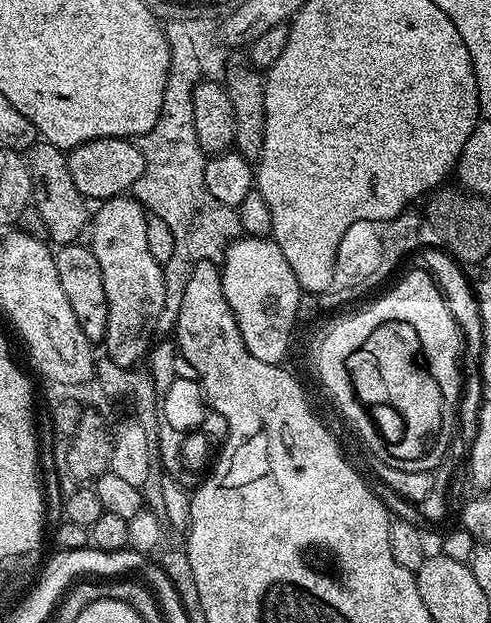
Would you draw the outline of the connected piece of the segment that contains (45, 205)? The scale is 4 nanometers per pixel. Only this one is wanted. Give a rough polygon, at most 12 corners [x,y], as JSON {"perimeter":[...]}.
{"perimeter":[[39,140],[26,151],[31,202],[56,247],[78,243],[89,202],[66,153]]}

